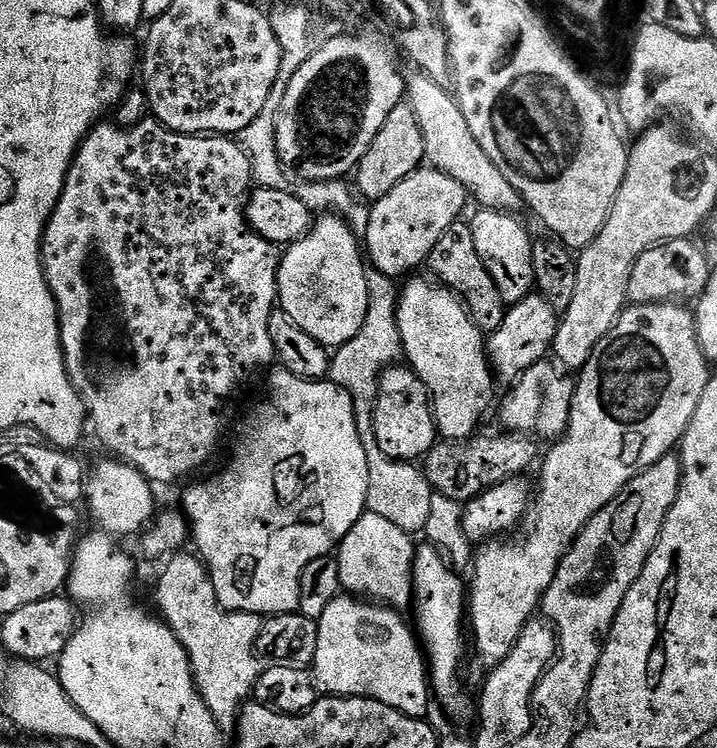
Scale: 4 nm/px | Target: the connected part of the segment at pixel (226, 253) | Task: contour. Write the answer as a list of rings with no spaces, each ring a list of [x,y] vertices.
[[[145,118],[138,122],[136,126],[121,128],[115,122],[97,123],[96,127],[88,133],[80,142],[80,149],[76,152],[76,158],[72,161],[68,177],[64,183],[64,189],[60,195],[60,201],[56,203],[56,208],[52,211],[52,217],[48,220],[48,228],[44,232],[44,243],[42,245],[42,263],[44,266],[44,276],[48,280],[50,290],[56,299],[56,309],[60,315],[60,341],[64,351],[64,361],[68,377],[72,379],[72,384],[76,387],[77,394],[82,398],[87,419],[90,421],[90,428],[96,431],[96,436],[109,448],[113,457],[119,458],[126,464],[131,464],[137,468],[153,485],[172,484],[175,480],[180,480],[183,476],[188,476],[191,472],[196,472],[212,455],[216,452],[216,447],[220,444],[220,435],[224,432],[224,416],[220,411],[227,406],[228,400],[232,400],[240,392],[240,387],[247,382],[251,376],[256,376],[260,371],[263,373],[269,367],[268,363],[276,360],[274,342],[270,342],[270,318],[278,304],[278,293],[276,290],[276,279],[280,269],[281,249],[272,244],[266,238],[257,234],[248,224],[246,215],[246,205],[248,197],[254,187],[252,179],[252,163],[246,153],[243,144],[237,142],[232,136],[221,136],[219,134],[201,134],[199,136],[187,136],[181,132],[175,132],[166,127],[155,118]]]

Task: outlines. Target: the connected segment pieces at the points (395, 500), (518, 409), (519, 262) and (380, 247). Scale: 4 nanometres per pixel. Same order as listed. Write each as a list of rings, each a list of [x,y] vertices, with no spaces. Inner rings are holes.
[[[369,303],[366,322],[362,322],[362,330],[358,330],[358,334],[354,334],[350,342],[346,342],[331,353],[330,379],[339,388],[344,388],[354,402],[358,438],[362,438],[362,446],[366,450],[366,462],[370,466],[367,511],[394,522],[398,530],[420,534],[424,531],[426,521],[430,519],[430,489],[424,473],[415,463],[395,460],[382,454],[382,450],[378,450],[378,438],[374,438],[374,410],[380,389],[380,376],[386,369],[399,365],[403,354],[404,347],[402,334],[398,330],[396,304]]]
[[[543,359],[530,366],[530,370],[522,373],[519,380],[509,387],[512,389],[505,394],[504,405],[500,408],[501,429],[508,432],[524,432],[541,441],[548,440],[547,442],[555,441],[567,432],[576,385],[573,377],[563,376],[568,374],[561,371],[555,363],[548,363],[547,359]]]
[[[480,210],[477,213],[476,217],[471,217],[470,223],[474,234],[474,246],[478,246],[478,258],[482,258],[486,270],[490,270],[490,278],[494,278],[498,294],[502,294],[505,305],[519,304],[534,292],[534,236],[524,229],[519,215],[493,210]]]
[[[431,166],[417,168],[405,180],[398,182],[398,186],[394,186],[394,190],[386,194],[386,198],[377,200],[371,205],[370,226],[366,228],[366,234],[362,238],[371,267],[373,269],[376,267],[384,276],[407,277],[412,274],[407,272],[414,271],[419,264],[423,265],[427,261],[434,246],[438,246],[438,238],[442,238],[442,234],[446,234],[446,230],[450,230],[450,226],[463,217],[460,215],[463,214],[467,204],[470,204],[470,197],[462,182],[454,182],[454,178]]]

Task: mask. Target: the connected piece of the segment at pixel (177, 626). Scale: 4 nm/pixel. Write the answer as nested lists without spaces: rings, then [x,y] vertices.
[[[181,550],[167,557],[168,569],[156,584],[156,604],[164,623],[188,651],[196,688],[214,714],[218,726],[221,730],[232,730],[242,705],[253,695],[256,679],[262,671],[255,649],[262,620],[253,612],[224,611],[216,597],[208,567],[189,552]]]

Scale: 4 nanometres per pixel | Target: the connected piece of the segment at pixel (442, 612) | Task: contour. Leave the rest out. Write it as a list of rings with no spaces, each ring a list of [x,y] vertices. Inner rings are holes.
[[[427,542],[417,547],[412,567],[415,627],[426,653],[431,691],[435,699],[436,696],[440,699],[439,707],[456,722],[468,712],[468,692],[460,677],[460,667],[464,664],[464,640],[466,644],[466,584],[460,581],[460,576],[461,573],[444,559],[440,549]]]

